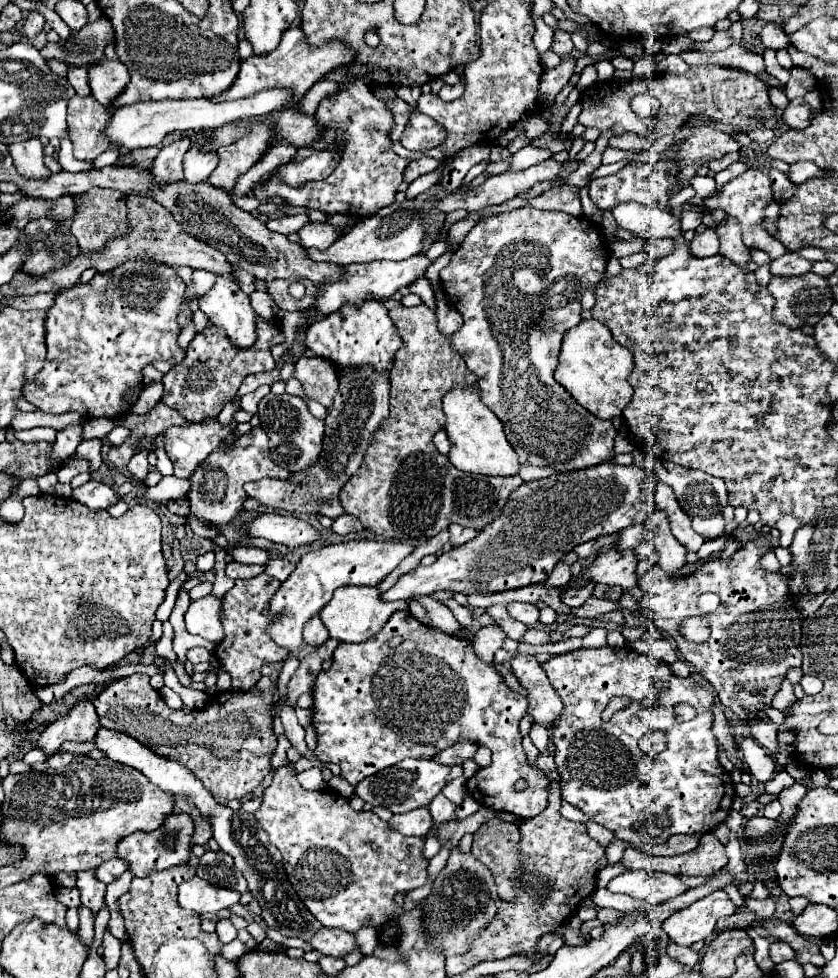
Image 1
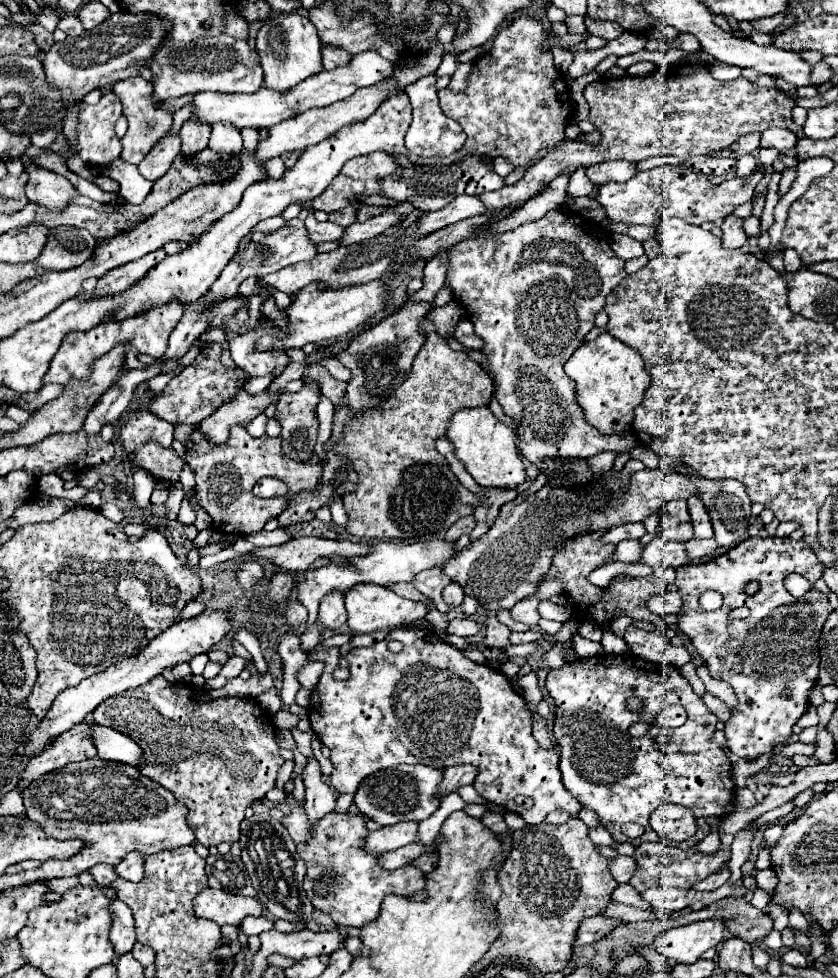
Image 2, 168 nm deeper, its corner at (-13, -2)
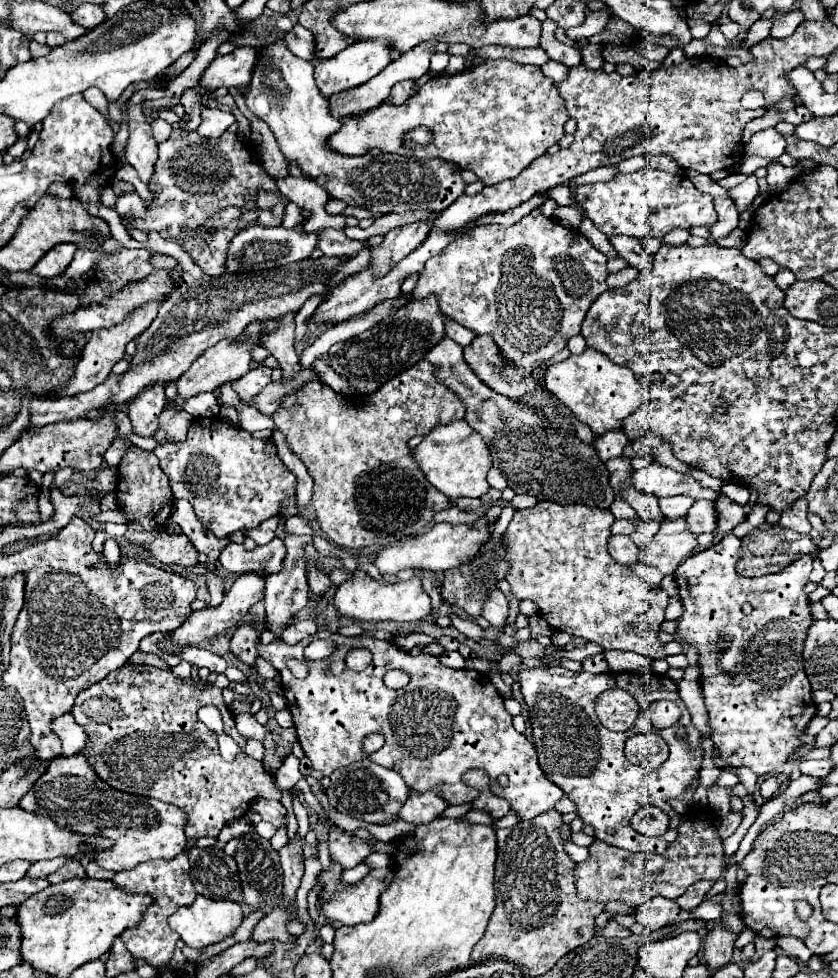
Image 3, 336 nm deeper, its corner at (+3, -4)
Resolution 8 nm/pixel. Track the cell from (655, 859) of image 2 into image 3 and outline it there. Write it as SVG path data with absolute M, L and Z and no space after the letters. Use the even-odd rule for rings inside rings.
M702 810L698 816L684 818L678 828L678 838L664 854L646 856L644 852L628 852L596 840L590 846L590 860L576 866L576 888L580 898L592 898L604 904L608 900L624 900L636 908L654 896L678 898L698 880L722 878L726 864L722 840L716 834L716 822L718 818L708 810Z

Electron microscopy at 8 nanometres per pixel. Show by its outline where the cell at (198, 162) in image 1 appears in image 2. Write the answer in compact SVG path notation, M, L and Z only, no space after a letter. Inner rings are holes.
M216 124L212 126L212 136L210 144L212 150L216 152L226 152L226 154L238 154L242 150L242 136L240 130L236 130L234 124Z

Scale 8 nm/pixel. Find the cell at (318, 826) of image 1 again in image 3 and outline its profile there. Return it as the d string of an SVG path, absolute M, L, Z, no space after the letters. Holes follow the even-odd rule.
M332 860L330 868L322 870L316 878L316 882L322 886L322 892L318 896L318 910L328 922L342 922L348 926L370 922L376 916L378 898L390 886L392 878L394 878L394 873L391 868L378 868L372 869L368 876L359 882L344 884L344 882L340 882L340 864Z

